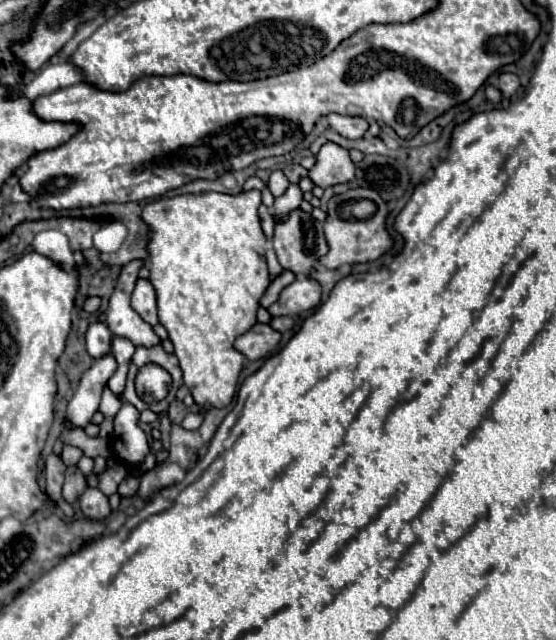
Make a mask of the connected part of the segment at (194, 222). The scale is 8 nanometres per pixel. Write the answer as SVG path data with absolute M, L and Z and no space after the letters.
M249 190L239 194L201 192L181 194L173 198L161 198L149 202L143 208L143 222L151 228L151 240L147 242L149 254L149 282L157 284L157 306L159 323L168 332L175 346L183 372L183 382L189 386L199 406L211 404L215 408L229 406L235 390L239 372L243 368L243 354L233 348L233 342L247 332L255 322L259 298L269 286L269 272L265 264L265 234L257 216L261 204L261 192Z

